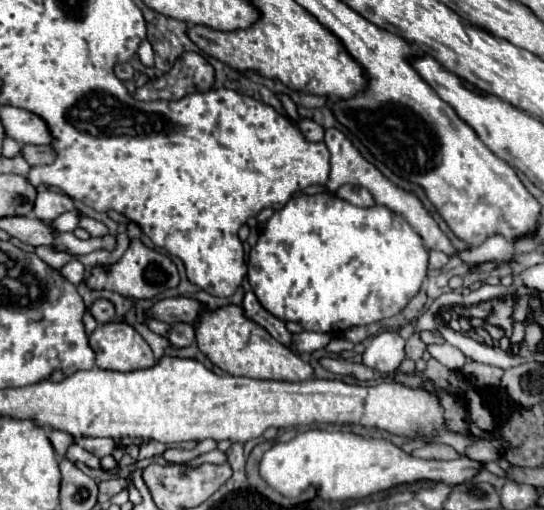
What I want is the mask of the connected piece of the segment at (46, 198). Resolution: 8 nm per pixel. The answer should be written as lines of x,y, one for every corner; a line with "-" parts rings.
42,191
38,193
34,203
34,215
44,223
54,221
58,215
72,209
74,209
74,201
60,191

